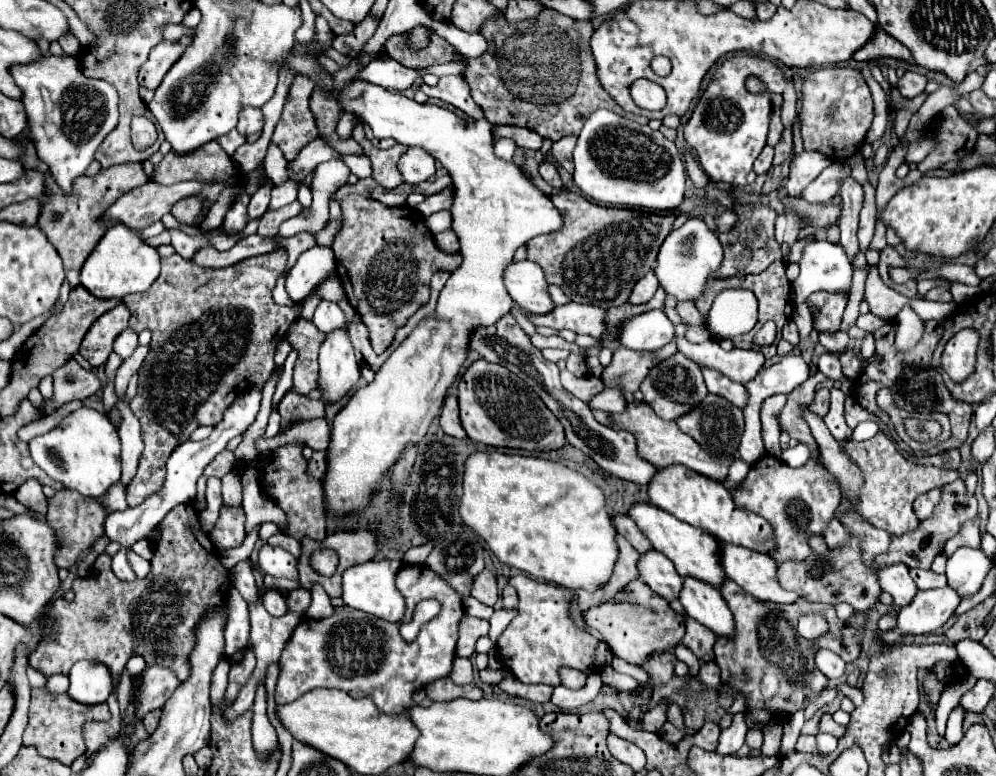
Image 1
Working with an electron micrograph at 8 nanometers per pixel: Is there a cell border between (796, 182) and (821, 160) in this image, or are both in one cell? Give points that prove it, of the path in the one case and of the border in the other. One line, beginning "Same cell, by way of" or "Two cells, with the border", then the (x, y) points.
Same cell, by way of (805, 166)

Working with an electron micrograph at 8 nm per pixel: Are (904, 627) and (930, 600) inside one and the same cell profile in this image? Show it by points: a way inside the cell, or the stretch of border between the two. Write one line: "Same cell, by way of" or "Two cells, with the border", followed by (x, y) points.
Same cell, by way of (909, 627)

